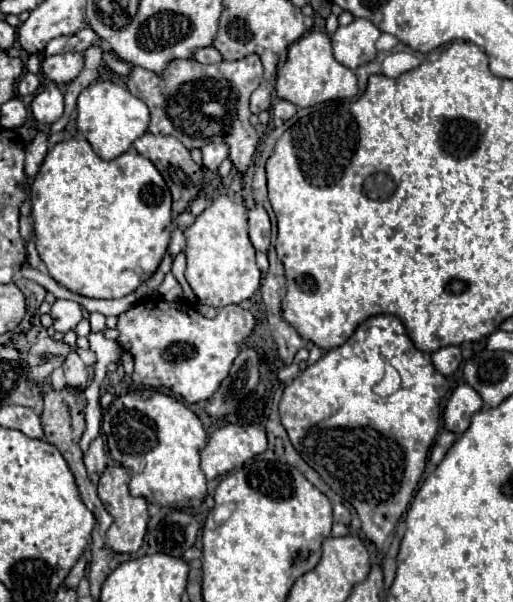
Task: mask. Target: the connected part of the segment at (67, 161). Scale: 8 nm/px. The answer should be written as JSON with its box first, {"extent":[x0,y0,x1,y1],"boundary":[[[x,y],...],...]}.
{"extent":[30,138,172,298],"boundary":[[[70,138],[70,140],[64,140],[64,142],[58,142],[44,158],[36,178],[34,178],[34,184],[30,188],[30,202],[32,204],[32,211],[30,212],[32,220],[34,220],[34,234],[36,234],[36,248],[38,248],[38,254],[42,258],[42,262],[46,264],[48,268],[48,274],[58,282],[62,284],[64,288],[76,292],[76,294],[82,294],[82,296],[88,296],[88,298],[122,298],[130,292],[134,292],[142,282],[146,282],[160,266],[160,260],[162,256],[166,254],[166,248],[168,248],[168,242],[170,242],[170,236],[172,236],[172,196],[168,192],[168,186],[164,182],[164,178],[160,176],[160,172],[156,170],[156,166],[140,156],[136,150],[134,152],[124,152],[122,156],[118,156],[116,160],[120,160],[120,166],[118,162],[110,160],[102,160],[96,156],[96,152],[92,150],[92,146],[88,144],[88,140],[84,138]]]}

